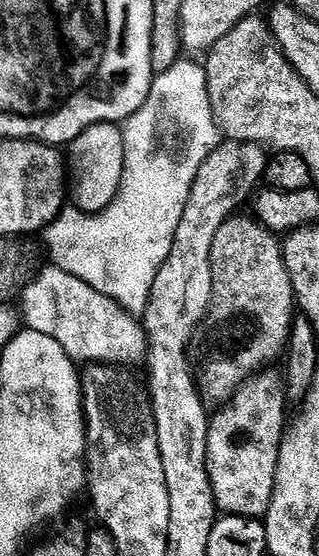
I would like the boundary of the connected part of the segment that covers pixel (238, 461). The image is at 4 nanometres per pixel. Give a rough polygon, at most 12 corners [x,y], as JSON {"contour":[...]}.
{"contour":[[275,374],[248,378],[209,422],[223,514],[262,519],[289,425]]}

